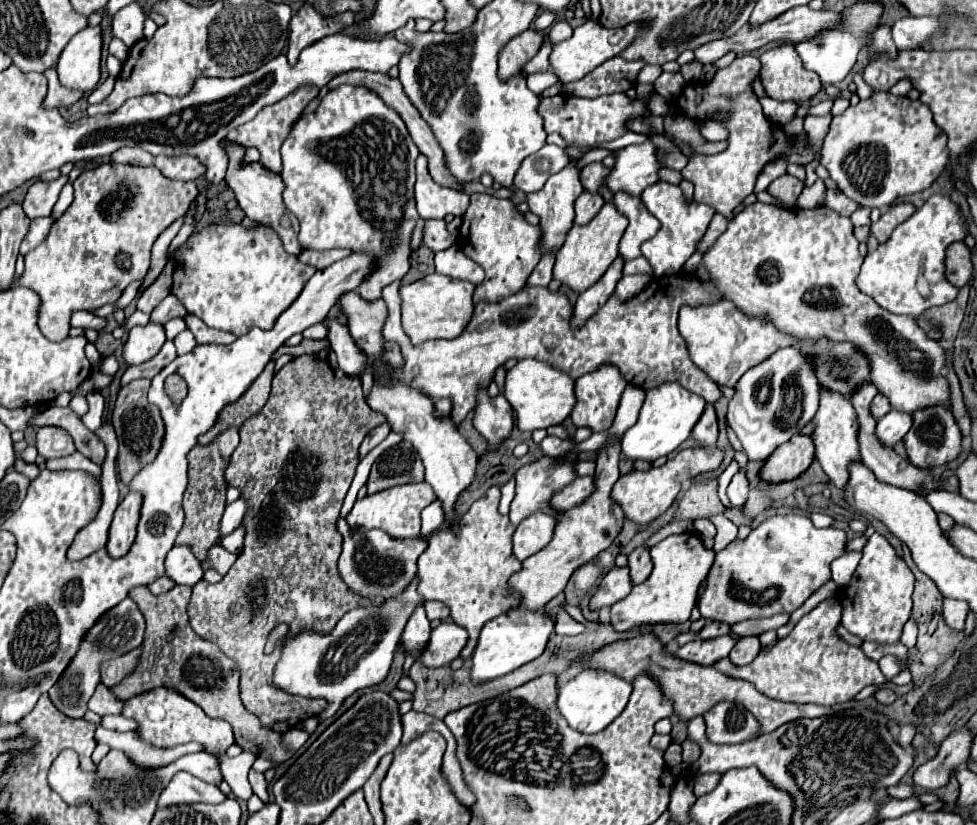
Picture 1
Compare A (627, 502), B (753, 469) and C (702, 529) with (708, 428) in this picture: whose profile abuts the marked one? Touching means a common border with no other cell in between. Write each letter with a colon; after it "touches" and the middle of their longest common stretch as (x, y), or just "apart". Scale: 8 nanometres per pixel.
A: touches (706, 445)
B: apart
C: apart

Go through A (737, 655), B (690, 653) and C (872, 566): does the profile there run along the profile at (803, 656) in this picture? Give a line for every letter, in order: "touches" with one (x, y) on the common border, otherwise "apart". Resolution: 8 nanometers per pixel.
A: touches (744, 664)
B: touches (719, 660)
C: touches (841, 608)

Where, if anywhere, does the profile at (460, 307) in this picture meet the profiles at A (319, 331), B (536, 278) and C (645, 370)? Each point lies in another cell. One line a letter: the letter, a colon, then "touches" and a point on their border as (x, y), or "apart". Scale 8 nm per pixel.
A: apart
B: apart
C: touches (431, 339)

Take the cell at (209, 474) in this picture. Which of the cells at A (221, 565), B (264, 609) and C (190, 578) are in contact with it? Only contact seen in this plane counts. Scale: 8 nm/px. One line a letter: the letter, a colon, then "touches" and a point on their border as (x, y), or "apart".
A: touches (209, 549)
B: touches (230, 458)
C: touches (192, 550)

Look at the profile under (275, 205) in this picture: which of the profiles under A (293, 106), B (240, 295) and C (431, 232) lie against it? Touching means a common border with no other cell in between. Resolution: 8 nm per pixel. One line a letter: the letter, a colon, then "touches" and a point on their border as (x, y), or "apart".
A: touches (268, 168)
B: touches (280, 239)
C: apart

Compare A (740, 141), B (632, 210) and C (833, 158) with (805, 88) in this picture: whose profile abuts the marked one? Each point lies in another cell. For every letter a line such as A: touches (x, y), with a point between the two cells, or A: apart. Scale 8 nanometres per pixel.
A: touches (760, 66)
B: apart
C: apart

